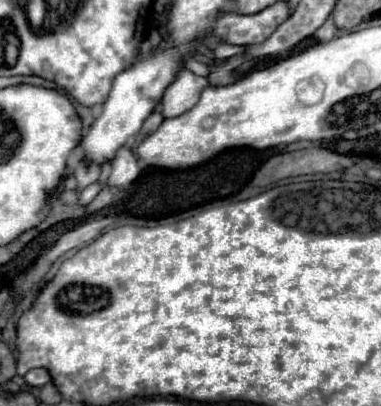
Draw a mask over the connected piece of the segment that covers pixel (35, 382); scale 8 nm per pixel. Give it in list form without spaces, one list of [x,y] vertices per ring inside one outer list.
[[[31,369],[23,379],[27,381],[29,387],[43,387],[45,383],[51,381],[51,375],[47,369]]]

